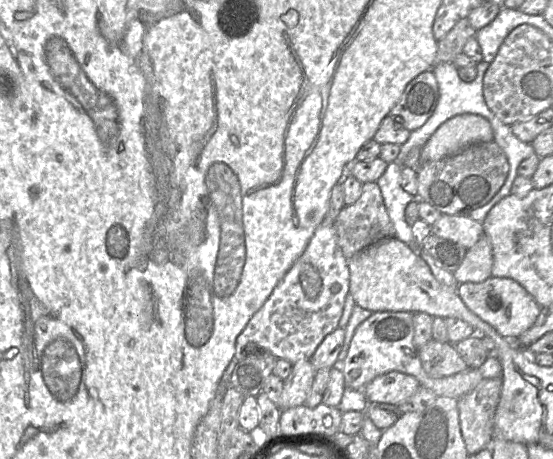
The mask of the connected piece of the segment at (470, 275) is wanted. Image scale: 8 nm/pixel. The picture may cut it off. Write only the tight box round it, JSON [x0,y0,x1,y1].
[452,235,493,283]

